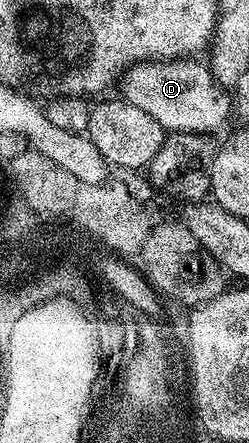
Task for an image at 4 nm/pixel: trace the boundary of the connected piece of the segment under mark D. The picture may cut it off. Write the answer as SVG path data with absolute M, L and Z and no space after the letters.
M194 58L151 59L128 66L120 80L124 100L154 116L165 132L207 134L228 118L231 101L213 79L211 69Z

